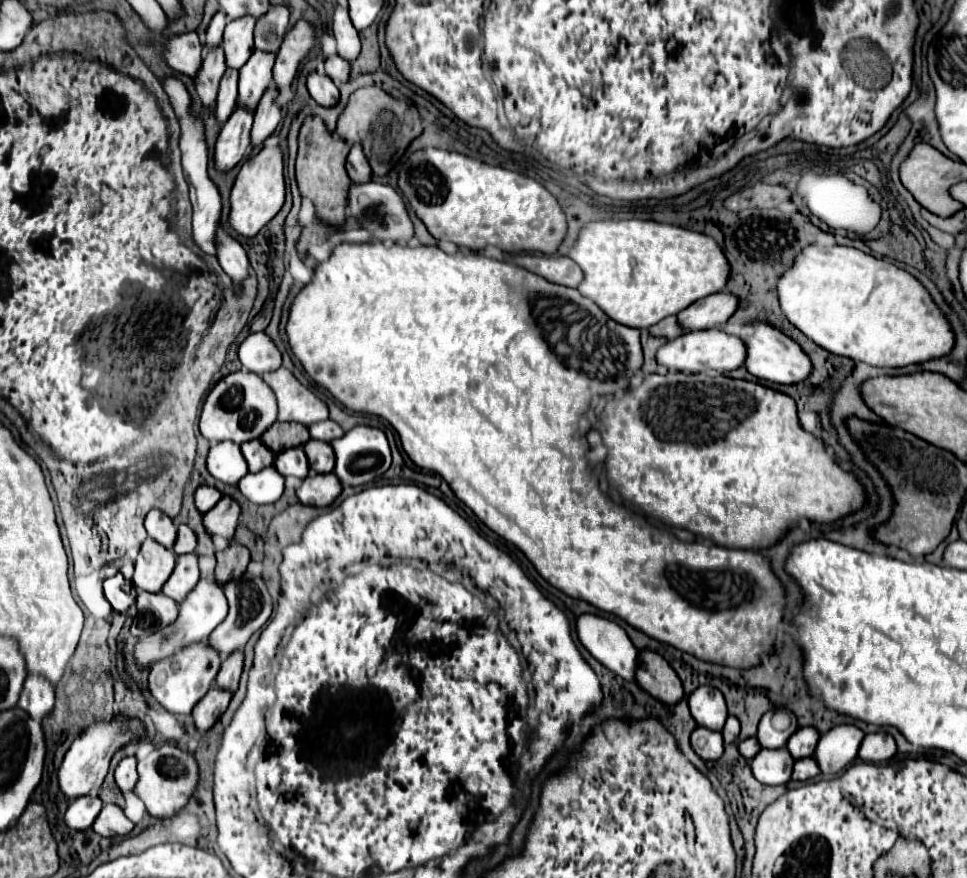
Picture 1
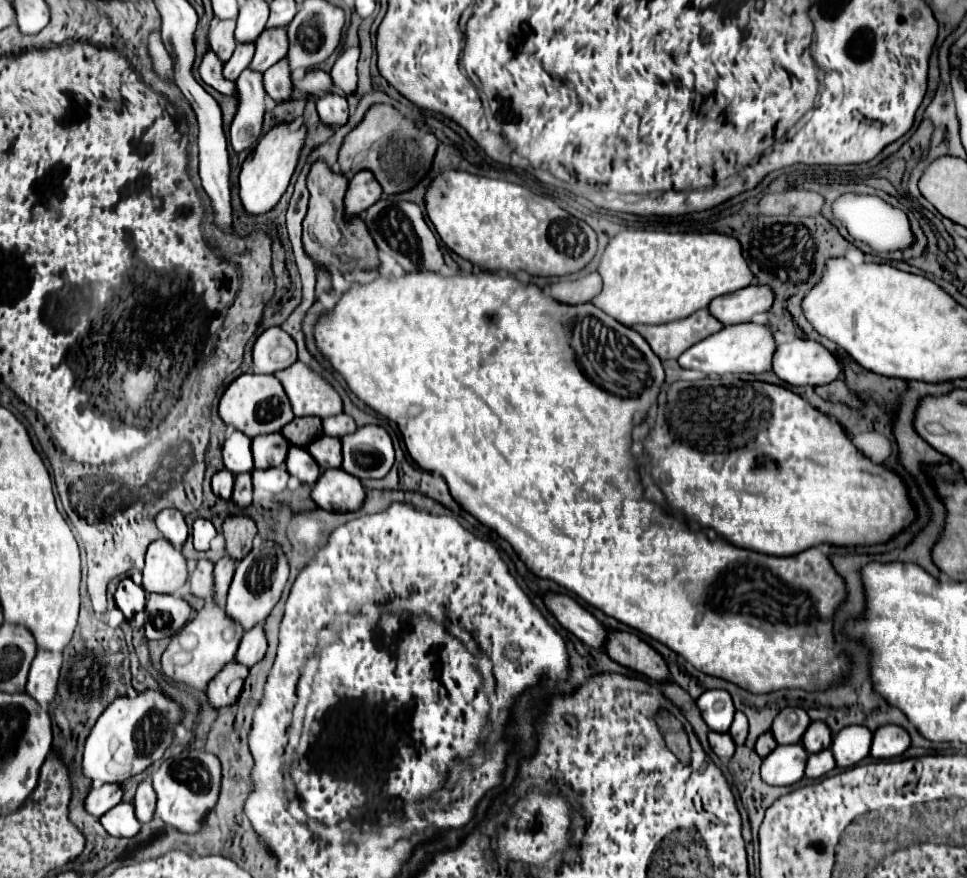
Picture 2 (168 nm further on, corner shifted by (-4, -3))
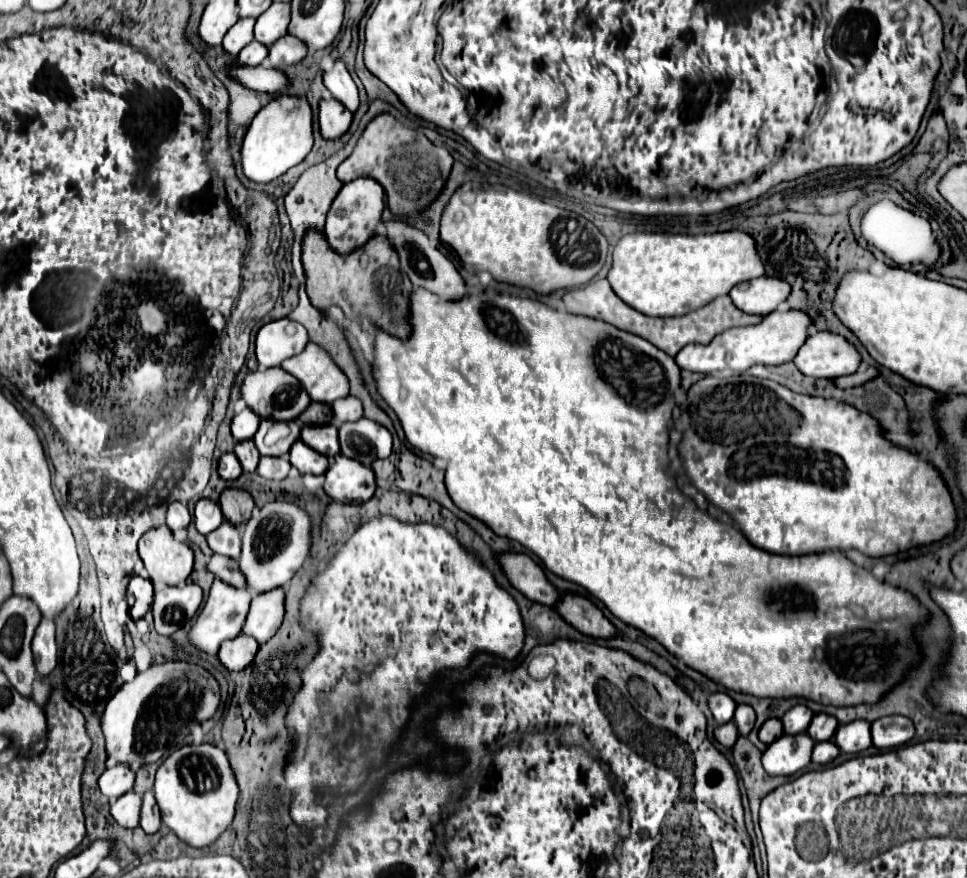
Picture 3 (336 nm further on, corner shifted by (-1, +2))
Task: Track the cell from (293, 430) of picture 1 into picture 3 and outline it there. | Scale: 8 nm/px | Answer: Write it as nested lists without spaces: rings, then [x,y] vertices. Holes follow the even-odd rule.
[[[313,402],[313,404],[299,416],[299,420],[301,420],[303,424],[313,424],[313,426],[319,426],[319,424],[331,424],[331,422],[333,422],[331,406],[329,406],[329,404]]]

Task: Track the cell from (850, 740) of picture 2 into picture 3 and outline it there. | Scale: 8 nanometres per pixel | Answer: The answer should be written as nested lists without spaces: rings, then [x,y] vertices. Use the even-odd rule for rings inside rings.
[[[853,720],[851,724],[841,724],[833,736],[841,752],[859,754],[871,746],[871,724],[867,720]]]

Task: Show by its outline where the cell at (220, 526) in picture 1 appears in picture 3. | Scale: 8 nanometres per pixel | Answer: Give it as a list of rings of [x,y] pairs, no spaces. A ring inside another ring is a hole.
[[[243,440],[235,444],[235,454],[243,466],[243,472],[255,472],[259,464],[259,450],[255,448],[253,440]]]

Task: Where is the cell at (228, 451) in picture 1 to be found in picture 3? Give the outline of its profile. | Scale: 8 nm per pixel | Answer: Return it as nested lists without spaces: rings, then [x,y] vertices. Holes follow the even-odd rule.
[[[243,408],[243,410],[233,418],[233,424],[231,424],[233,438],[235,438],[237,442],[253,438],[255,432],[257,432],[257,428],[259,428],[259,422],[261,422],[261,418],[255,416],[255,412],[251,412],[251,408]]]

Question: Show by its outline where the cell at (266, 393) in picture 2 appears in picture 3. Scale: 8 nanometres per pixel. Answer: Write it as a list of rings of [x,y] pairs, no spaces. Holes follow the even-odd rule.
[[[275,366],[271,370],[257,370],[247,374],[241,386],[241,394],[247,400],[247,404],[267,420],[295,420],[299,418],[299,412],[305,412],[305,408],[311,404],[311,398],[307,396],[307,390],[295,380],[289,372]]]

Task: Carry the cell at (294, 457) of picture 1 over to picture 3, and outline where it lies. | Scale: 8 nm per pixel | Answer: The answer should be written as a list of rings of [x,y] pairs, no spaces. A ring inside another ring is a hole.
[[[297,440],[289,452],[291,464],[301,472],[301,474],[325,474],[329,468],[329,458],[319,456],[313,448],[307,448],[301,440]]]

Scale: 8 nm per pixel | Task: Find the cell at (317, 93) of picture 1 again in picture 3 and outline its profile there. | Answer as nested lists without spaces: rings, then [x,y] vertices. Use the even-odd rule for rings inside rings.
[[[335,98],[321,100],[319,104],[319,124],[321,124],[321,134],[325,140],[335,140],[341,138],[349,126],[351,126],[353,114]]]

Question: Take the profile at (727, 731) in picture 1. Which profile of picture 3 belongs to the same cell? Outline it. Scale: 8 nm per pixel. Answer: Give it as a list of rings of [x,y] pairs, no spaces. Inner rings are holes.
[[[739,704],[735,710],[735,716],[733,716],[733,722],[737,724],[739,734],[747,736],[755,724],[755,710],[749,704]]]

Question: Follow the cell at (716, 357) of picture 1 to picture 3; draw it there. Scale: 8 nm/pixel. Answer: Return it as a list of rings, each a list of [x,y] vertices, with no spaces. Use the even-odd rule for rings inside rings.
[[[775,310],[769,316],[765,316],[763,322],[757,326],[725,330],[705,346],[687,344],[685,348],[679,350],[675,360],[683,370],[704,374],[725,370],[725,368],[735,372],[745,372],[755,364],[783,364],[795,358],[795,352],[807,340],[809,326],[811,326],[811,318],[799,310],[787,310],[787,312]]]

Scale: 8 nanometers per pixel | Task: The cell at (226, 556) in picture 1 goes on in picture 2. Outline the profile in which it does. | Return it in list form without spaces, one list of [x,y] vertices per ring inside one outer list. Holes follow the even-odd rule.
[[[228,517],[224,521],[224,539],[226,539],[226,553],[236,563],[246,557],[252,549],[252,539],[256,537],[256,525],[248,517]]]

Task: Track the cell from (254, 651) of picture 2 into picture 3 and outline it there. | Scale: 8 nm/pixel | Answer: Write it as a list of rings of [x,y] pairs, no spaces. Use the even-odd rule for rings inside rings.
[[[285,586],[271,592],[253,596],[243,634],[253,636],[259,644],[265,644],[281,626],[285,618]]]

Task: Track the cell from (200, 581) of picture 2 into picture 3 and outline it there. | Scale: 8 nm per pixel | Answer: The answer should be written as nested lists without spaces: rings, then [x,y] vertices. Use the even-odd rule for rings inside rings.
[[[211,556],[207,562],[209,572],[213,572],[223,582],[235,586],[235,588],[247,588],[247,582],[243,580],[243,574],[239,572],[237,560],[231,560],[229,556]]]

